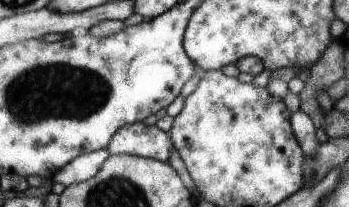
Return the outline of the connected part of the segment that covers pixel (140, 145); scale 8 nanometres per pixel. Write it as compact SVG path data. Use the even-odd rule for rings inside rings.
M140 122L119 127L105 148L109 154L128 154L166 163L173 145L169 131Z

